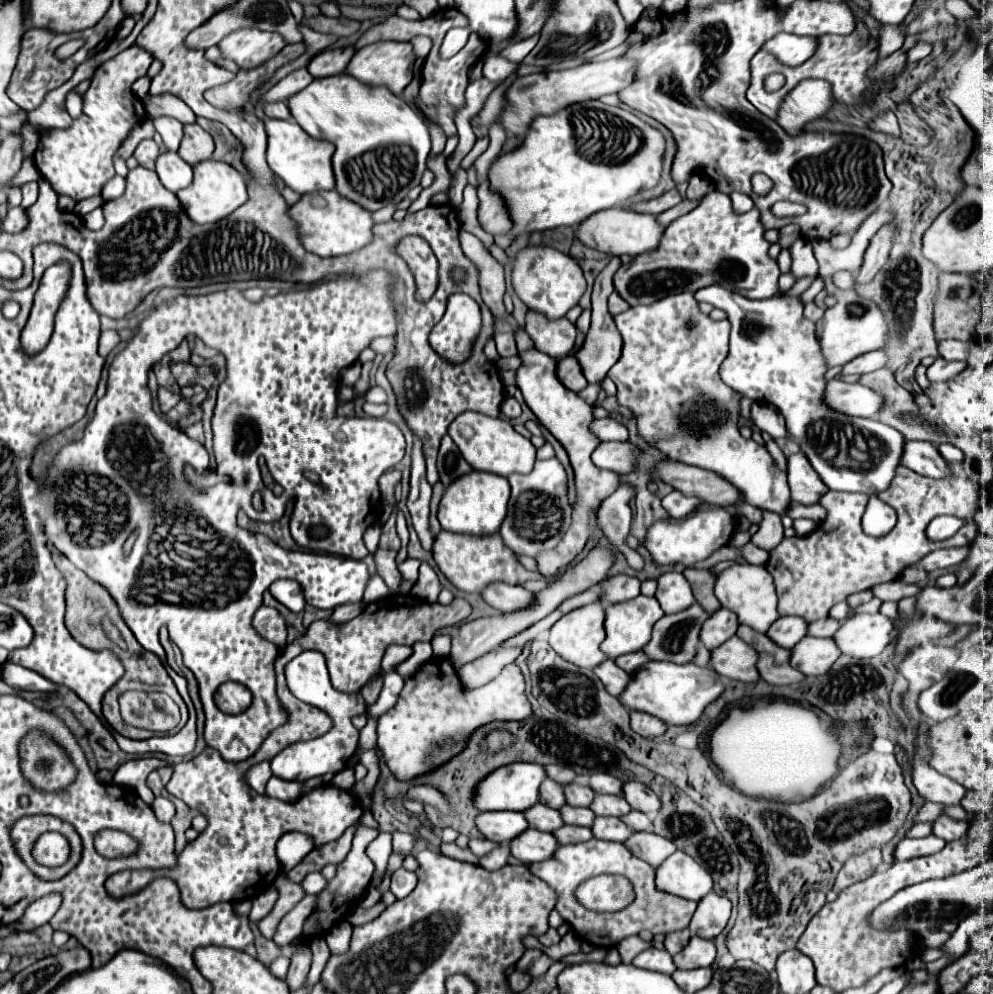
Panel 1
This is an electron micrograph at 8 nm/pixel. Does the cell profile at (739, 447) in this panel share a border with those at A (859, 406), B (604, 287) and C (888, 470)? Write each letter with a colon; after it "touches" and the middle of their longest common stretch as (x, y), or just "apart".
A: apart
B: touches (621, 346)
C: touches (724, 359)

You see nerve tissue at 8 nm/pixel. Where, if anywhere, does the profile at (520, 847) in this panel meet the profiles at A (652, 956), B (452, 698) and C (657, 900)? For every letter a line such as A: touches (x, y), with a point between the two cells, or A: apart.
A: apart
B: apart
C: touches (545, 858)

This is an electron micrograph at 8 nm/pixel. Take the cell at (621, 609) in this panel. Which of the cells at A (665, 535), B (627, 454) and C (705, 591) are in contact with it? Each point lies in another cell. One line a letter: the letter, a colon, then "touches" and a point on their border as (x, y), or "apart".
A: apart
B: apart
C: apart

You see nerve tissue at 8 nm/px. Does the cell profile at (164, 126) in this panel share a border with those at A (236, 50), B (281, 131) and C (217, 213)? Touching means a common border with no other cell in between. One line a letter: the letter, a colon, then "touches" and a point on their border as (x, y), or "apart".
A: apart
B: apart
C: apart

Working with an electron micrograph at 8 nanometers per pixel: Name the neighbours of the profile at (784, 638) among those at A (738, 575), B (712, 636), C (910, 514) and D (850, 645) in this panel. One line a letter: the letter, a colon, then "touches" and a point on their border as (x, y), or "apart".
A: touches (771, 624)
B: apart
C: touches (796, 616)
D: apart

